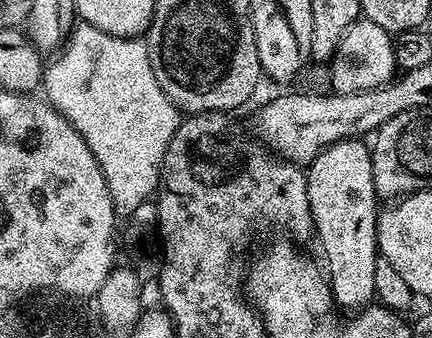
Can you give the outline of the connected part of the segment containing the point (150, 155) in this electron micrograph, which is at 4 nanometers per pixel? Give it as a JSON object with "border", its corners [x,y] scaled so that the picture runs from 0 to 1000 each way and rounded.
{"border":[[[181,65],[139,142],[132,178],[100,210],[100,281],[134,334],[201,417],[248,541],[262,621],[299,642],[329,601],[352,592],[373,538],[373,491],[387,429],[414,361],[414,320],[377,275],[350,204],[333,112],[287,115],[238,98],[208,68]]]}

